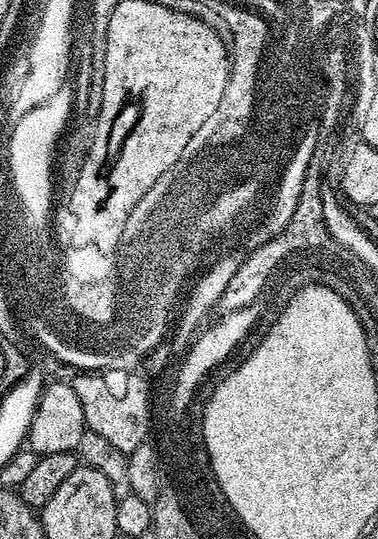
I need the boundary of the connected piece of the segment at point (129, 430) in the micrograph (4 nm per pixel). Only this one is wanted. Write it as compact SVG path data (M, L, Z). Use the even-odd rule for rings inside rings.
M126 370L84 371L78 377L71 378L70 384L78 395L78 403L82 403L82 415L85 426L97 432L106 439L111 446L122 453L128 452L136 446L140 437L144 436L145 406L144 385L145 378L139 372Z

